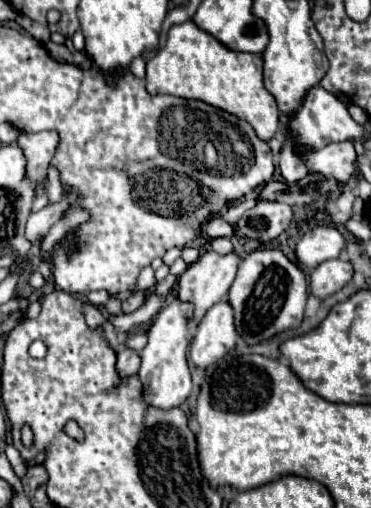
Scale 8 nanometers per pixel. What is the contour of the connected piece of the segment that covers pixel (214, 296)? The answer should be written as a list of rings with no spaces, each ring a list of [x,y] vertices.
[[[205,251],[193,265],[187,267],[187,271],[179,277],[179,299],[183,301],[191,301],[195,305],[195,317],[191,321],[191,325],[197,325],[199,319],[203,319],[205,311],[209,311],[209,307],[213,307],[215,303],[219,303],[221,299],[227,297],[229,287],[237,275],[237,267],[239,267],[241,257],[231,251],[227,255],[219,255],[215,251]]]

